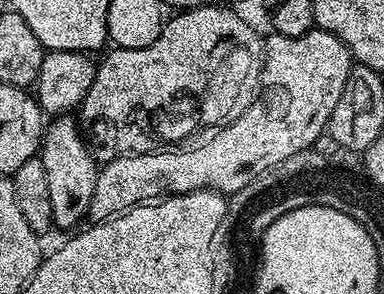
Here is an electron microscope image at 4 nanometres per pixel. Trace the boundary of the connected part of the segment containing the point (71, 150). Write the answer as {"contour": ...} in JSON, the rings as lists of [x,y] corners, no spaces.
{"contour":[[[57,117],[50,123],[53,124],[50,127],[48,124],[43,131],[39,158],[43,161],[43,169],[47,169],[47,190],[51,192],[53,227],[76,228],[76,223],[88,216],[99,167],[76,118]]]}

